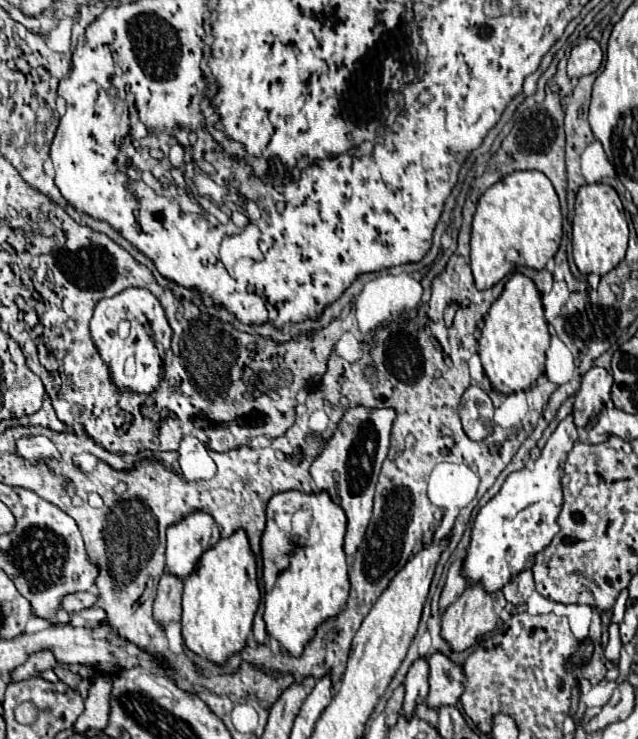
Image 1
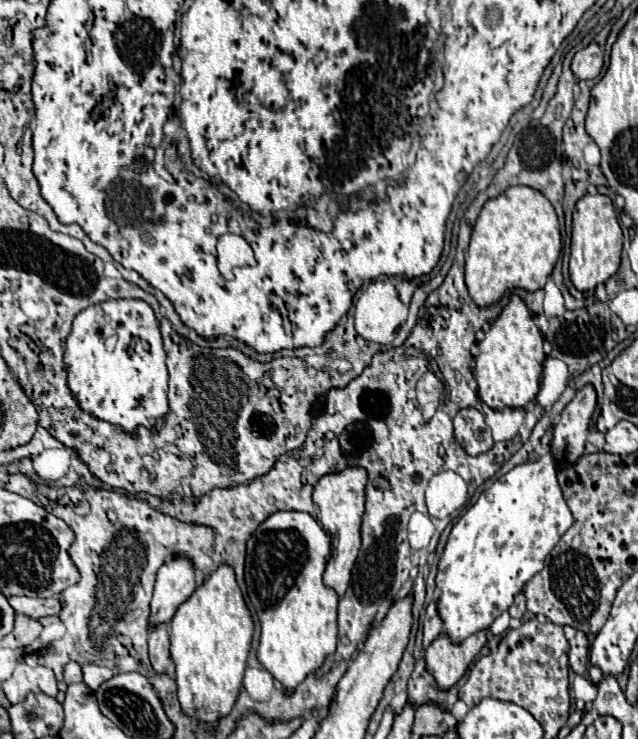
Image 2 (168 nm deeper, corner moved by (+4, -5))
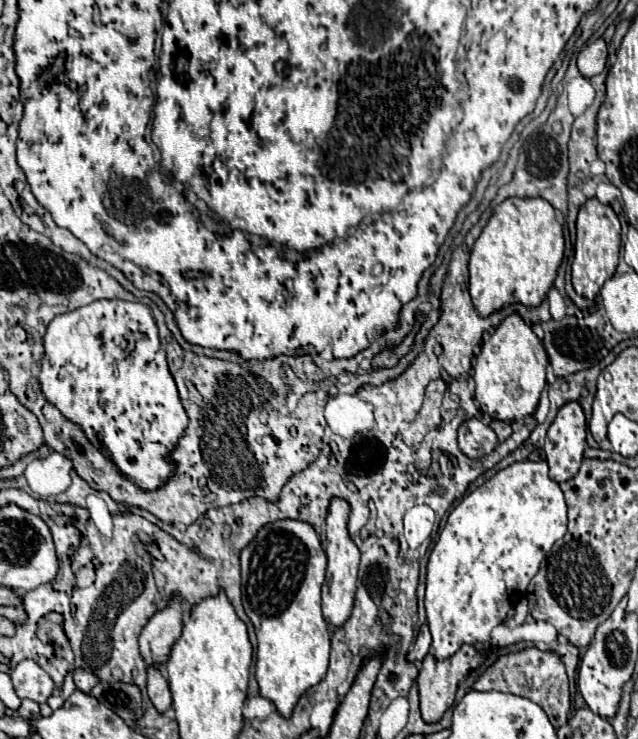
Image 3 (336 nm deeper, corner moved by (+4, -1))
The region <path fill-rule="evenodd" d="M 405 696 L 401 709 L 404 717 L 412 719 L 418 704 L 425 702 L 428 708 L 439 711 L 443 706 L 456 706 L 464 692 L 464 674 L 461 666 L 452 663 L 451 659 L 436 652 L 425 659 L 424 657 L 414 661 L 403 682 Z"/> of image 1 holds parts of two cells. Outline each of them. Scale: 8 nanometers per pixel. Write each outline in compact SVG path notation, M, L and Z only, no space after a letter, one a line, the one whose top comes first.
M436 652L427 658L429 691L425 703L439 711L443 706L456 706L464 692L464 674L461 666Z
M424 657L415 660L411 668L408 669L403 682L405 696L403 704L401 704L403 715L407 719L412 719L418 704L426 701L429 691L428 676L429 666Z

